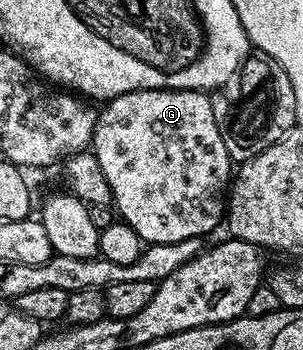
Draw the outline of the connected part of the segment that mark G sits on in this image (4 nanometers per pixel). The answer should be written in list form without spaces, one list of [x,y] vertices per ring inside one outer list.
[[[139,89],[130,91],[126,95],[113,97],[97,112],[90,152],[97,157],[98,164],[102,167],[102,172],[112,192],[111,204],[119,220],[134,227],[134,231],[138,231],[138,235],[145,243],[150,245],[182,243],[182,239],[207,238],[211,229],[216,229],[219,225],[221,228],[226,217],[226,194],[229,192],[230,178],[234,173],[234,162],[226,151],[226,143],[222,143],[222,131],[218,131],[218,122],[214,120],[212,98],[207,92],[198,89]]]

